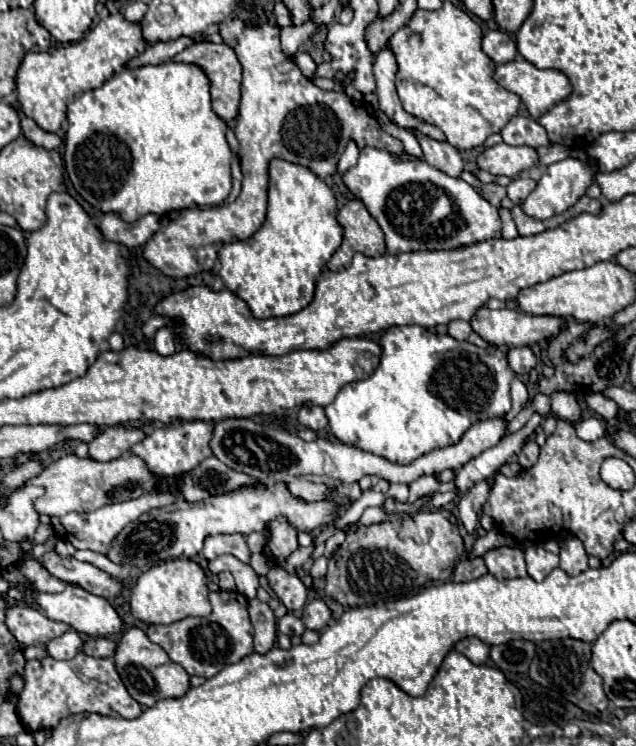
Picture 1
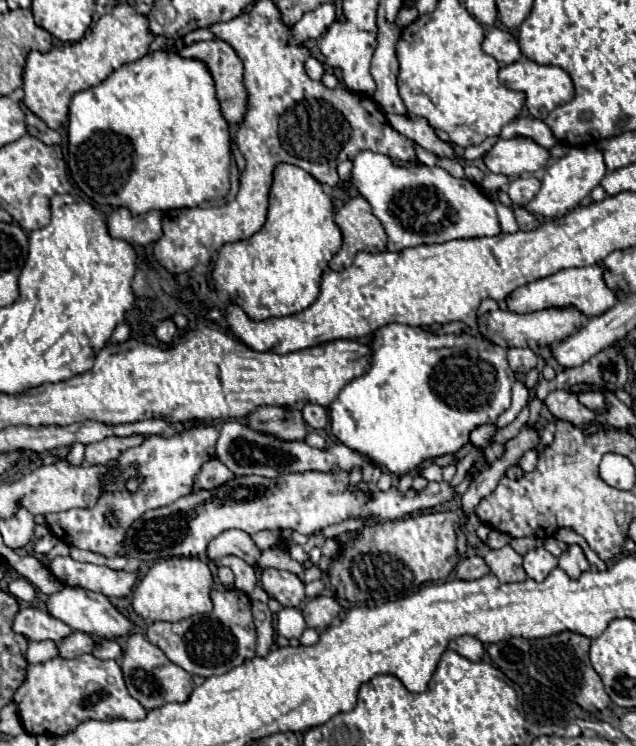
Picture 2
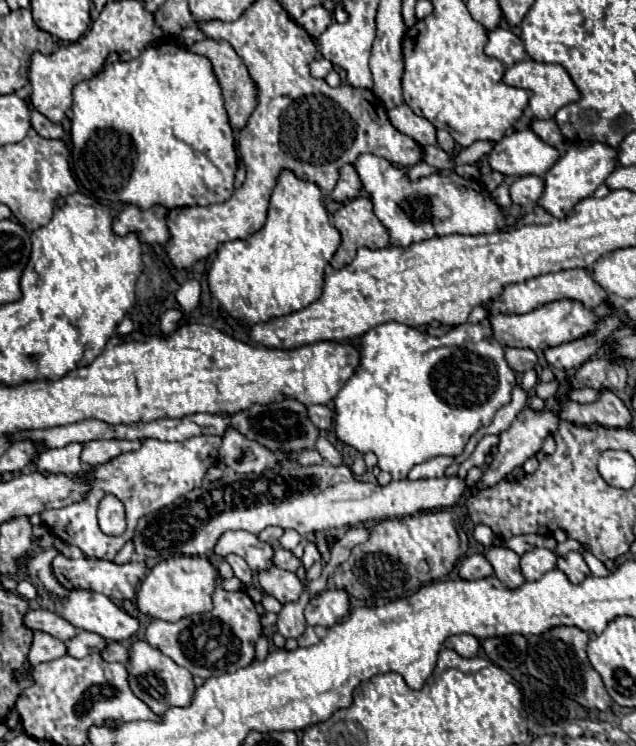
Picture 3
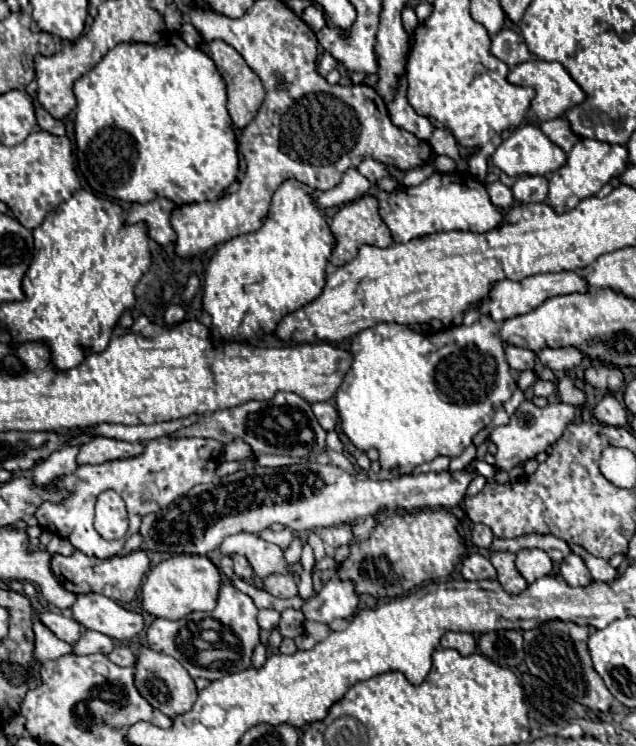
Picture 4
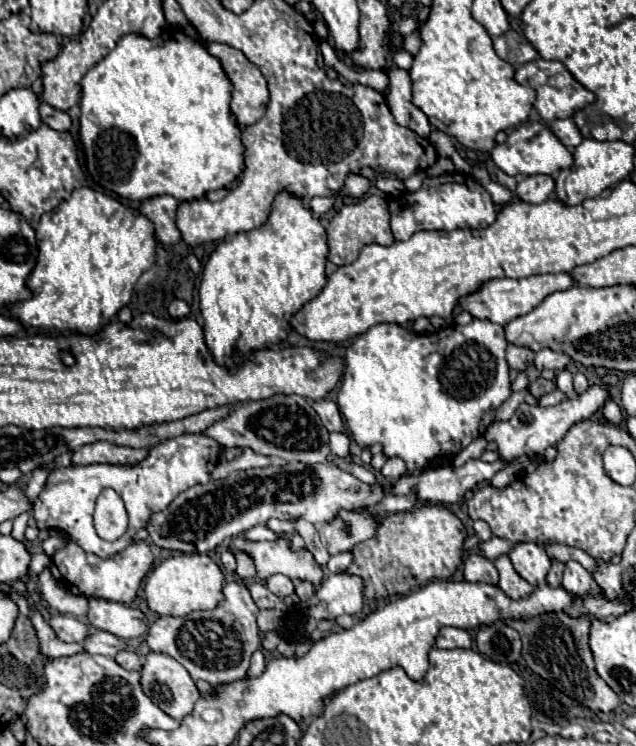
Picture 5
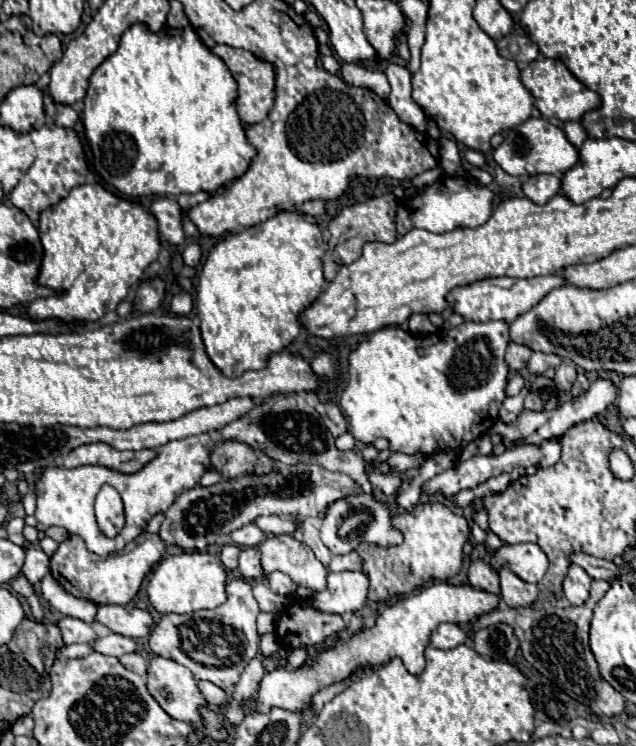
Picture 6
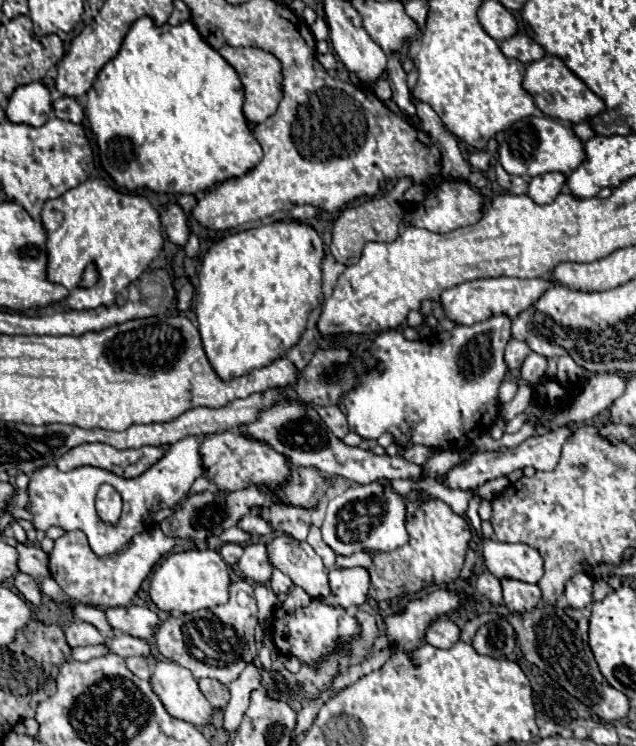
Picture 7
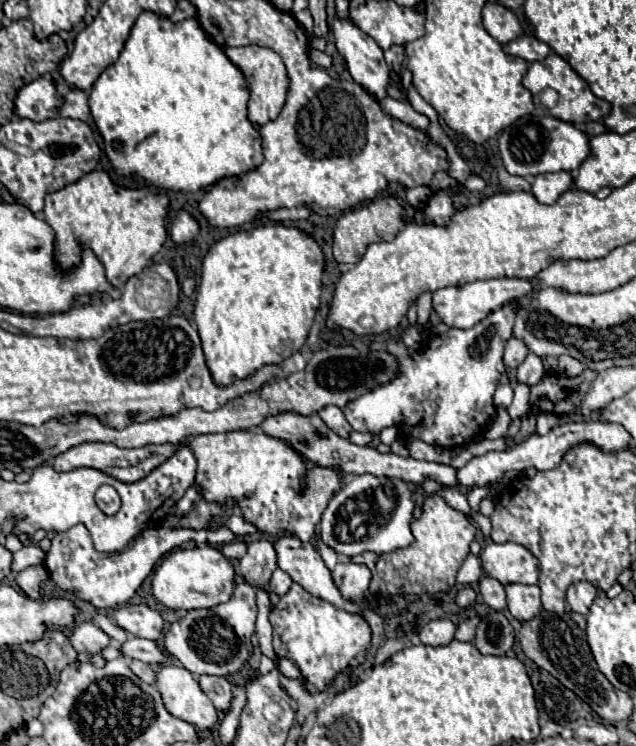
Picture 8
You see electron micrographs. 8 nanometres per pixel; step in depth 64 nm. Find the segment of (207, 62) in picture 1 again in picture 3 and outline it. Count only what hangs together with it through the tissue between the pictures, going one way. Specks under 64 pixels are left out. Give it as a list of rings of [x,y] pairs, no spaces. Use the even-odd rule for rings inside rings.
[[[202,40],[202,42],[196,42],[190,50],[196,52],[196,54],[206,56],[212,62],[214,74],[218,76],[220,86],[222,86],[222,94],[224,94],[224,102],[226,102],[226,112],[230,116],[230,124],[232,124],[232,128],[238,128],[238,130],[244,128],[244,124],[248,122],[248,116],[254,112],[258,100],[256,100],[256,84],[252,84],[252,78],[248,74],[246,64],[242,62],[242,58],[224,40],[220,40],[220,42],[218,40]]]

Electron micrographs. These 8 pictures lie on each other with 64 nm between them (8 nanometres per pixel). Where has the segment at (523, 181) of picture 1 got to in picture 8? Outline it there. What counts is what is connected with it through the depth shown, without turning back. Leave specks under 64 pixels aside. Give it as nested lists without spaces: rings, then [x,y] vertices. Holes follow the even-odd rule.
[[[556,172],[556,174],[538,174],[532,184],[532,194],[542,204],[554,204],[560,194],[564,194],[574,184],[570,172]]]

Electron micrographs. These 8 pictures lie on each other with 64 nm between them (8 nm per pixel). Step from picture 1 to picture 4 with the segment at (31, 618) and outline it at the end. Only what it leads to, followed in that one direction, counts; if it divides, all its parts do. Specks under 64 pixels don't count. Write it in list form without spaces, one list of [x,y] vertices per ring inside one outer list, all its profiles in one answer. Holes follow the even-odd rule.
[[[44,612],[44,614],[38,614],[38,618],[42,620],[42,624],[46,624],[64,642],[76,644],[76,640],[82,636],[82,626],[76,624],[76,620],[72,620],[70,616]]]

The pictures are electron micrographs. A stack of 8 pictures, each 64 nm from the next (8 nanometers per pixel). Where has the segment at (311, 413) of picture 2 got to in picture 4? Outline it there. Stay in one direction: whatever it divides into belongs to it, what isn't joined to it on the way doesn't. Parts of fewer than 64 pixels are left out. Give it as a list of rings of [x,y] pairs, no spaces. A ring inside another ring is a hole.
[[[330,402],[312,404],[312,410],[314,410],[314,414],[324,430],[334,430],[338,426],[338,412]]]

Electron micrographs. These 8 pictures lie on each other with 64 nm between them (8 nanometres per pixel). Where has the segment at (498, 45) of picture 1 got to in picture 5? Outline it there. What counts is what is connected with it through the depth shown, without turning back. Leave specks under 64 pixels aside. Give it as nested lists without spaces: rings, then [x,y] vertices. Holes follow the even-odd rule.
[[[508,30],[506,34],[498,36],[494,40],[494,50],[502,60],[514,64],[516,68],[530,62],[530,60],[534,60],[538,56],[534,46],[522,34],[518,34],[514,30]]]

